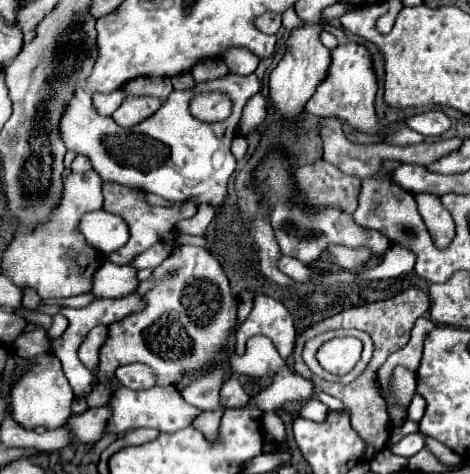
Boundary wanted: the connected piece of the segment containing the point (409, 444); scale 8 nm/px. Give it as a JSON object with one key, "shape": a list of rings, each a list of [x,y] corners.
{"shape":[[[419,430],[413,432],[413,434],[409,434],[409,436],[405,436],[399,444],[395,444],[395,446],[391,448],[391,452],[399,454],[399,456],[405,456],[405,458],[417,454],[417,450],[421,450],[421,436],[423,436],[423,434],[421,434]]]}

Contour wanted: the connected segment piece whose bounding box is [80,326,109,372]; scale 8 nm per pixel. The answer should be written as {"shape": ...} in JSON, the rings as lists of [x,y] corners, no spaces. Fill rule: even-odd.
{"shape":[[[95,326],[95,328],[87,334],[87,338],[83,340],[83,344],[80,346],[81,362],[83,362],[91,372],[97,370],[99,350],[101,350],[101,346],[103,346],[105,340],[107,340],[107,332],[109,332],[109,326]]]}

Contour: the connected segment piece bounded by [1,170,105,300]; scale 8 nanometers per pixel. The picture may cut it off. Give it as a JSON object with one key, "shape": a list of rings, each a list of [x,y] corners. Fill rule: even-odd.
{"shape":[[[95,170],[81,172],[81,174],[69,172],[63,178],[63,190],[61,190],[59,204],[51,212],[51,216],[47,218],[47,224],[39,224],[33,230],[23,230],[23,232],[17,232],[13,236],[13,240],[9,242],[9,246],[5,248],[3,258],[1,258],[1,274],[7,276],[19,288],[33,288],[33,290],[37,290],[37,294],[41,298],[45,298],[45,300],[47,298],[69,298],[69,296],[91,292],[93,276],[99,270],[99,266],[105,262],[105,256],[83,238],[83,234],[79,232],[79,220],[87,212],[101,210],[101,204],[103,204],[101,184],[103,184],[103,180],[99,178],[99,174]]]}

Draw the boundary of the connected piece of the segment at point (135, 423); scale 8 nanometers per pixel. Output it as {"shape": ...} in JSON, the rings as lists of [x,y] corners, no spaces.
{"shape":[[[119,386],[115,396],[113,396],[113,416],[107,424],[107,432],[127,432],[127,430],[133,430],[133,428],[155,428],[159,432],[177,432],[181,428],[187,428],[193,424],[193,420],[203,414],[201,408],[195,408],[191,404],[187,404],[179,390],[177,388],[161,388],[161,386],[155,386],[155,388],[149,388],[149,390],[129,390],[125,386]]]}

